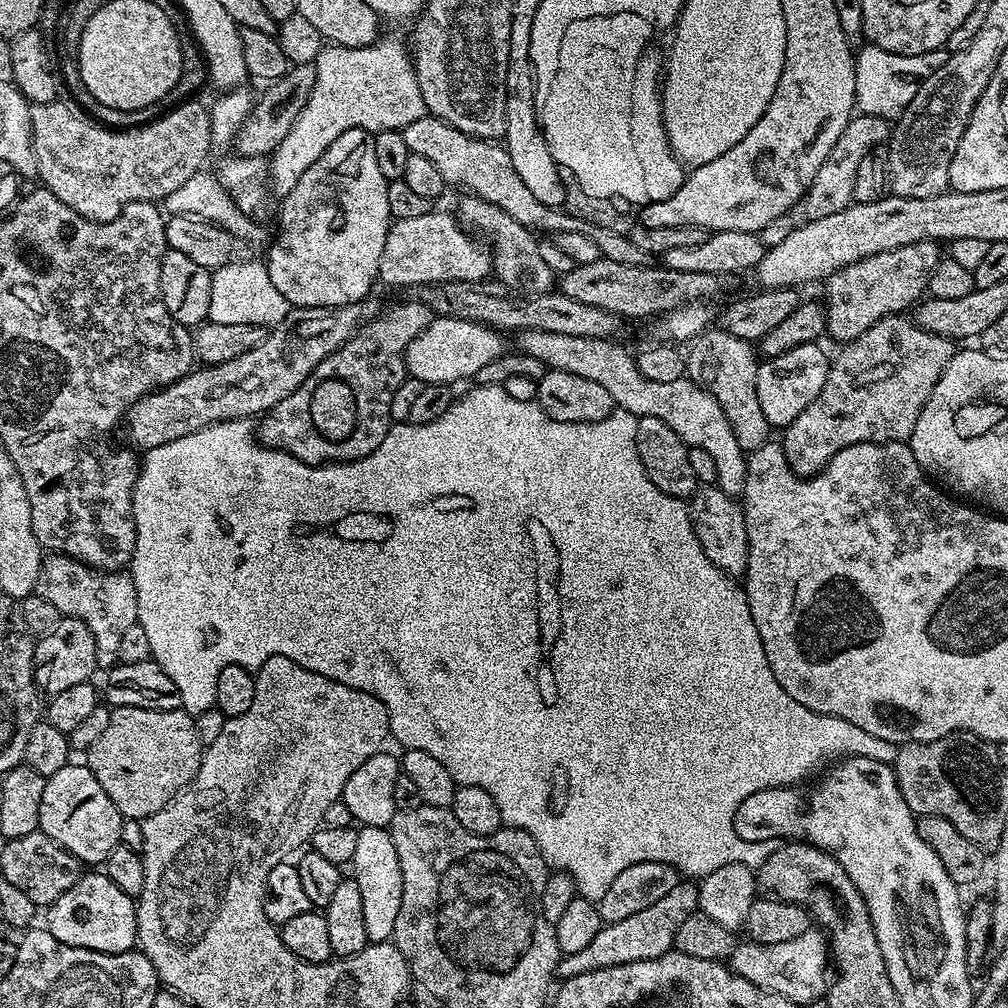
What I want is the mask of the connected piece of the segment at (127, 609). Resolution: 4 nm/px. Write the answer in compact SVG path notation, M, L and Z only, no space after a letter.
M48 554L40 561L40 573L36 583L35 595L46 598L46 602L54 605L54 610L60 612L61 617L73 616L86 626L90 626L90 634L94 634L94 646L96 647L96 663L101 669L107 670L118 661L118 649L122 643L122 637L130 626L138 623L138 594L134 590L134 582L127 571L102 572L99 568L91 568L83 564L81 560L75 560L69 556Z

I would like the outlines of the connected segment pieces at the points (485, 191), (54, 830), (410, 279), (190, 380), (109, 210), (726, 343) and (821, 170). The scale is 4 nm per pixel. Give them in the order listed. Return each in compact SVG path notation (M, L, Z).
M425 114L415 122L410 122L410 126L406 126L402 131L409 153L422 154L422 158L428 159L442 173L445 185L457 184L458 187L464 188L460 190L498 206L498 210L506 210L506 214L510 214L514 222L537 233L555 234L574 230L574 234L586 234L586 238L598 242L601 257L610 262L653 267L654 257L646 250L638 250L638 246L634 246L634 242L627 234L606 230L606 226L594 226L594 222L586 222L582 218L572 216L563 207L542 206L542 202L538 202L538 198L530 194L526 182L518 178L518 170L514 170L514 162L510 162L510 154L503 143L495 140L479 140L470 134L462 134L462 130L431 114Z
M70 762L58 770L58 774L45 779L39 831L58 842L58 846L70 850L81 865L100 866L106 858L110 858L110 850L121 843L120 831L124 821L114 802L110 802L106 790L102 790L98 778L94 778L83 763Z
M433 210L418 218L393 219L388 226L386 246L382 246L378 277L381 285L415 289L417 286L445 284L451 280L475 285L493 275L491 251L479 239L469 235L459 219L451 211L448 212Z
M360 298L346 306L293 307L254 350L230 362L197 367L181 380L149 392L126 413L128 440L133 444L129 445L136 450L157 448L223 420L246 420L269 412L282 398L294 394L318 362L338 350L373 315L370 301Z
M57 98L45 104L32 104L30 126L32 127L32 149L36 155L36 176L43 187L50 189L59 200L66 202L87 220L98 223L113 220L130 202L162 202L178 186L182 186L196 172L205 167L204 159L214 148L210 111L189 98L177 104L162 116L134 128L115 129L99 120L93 120L75 100Z
M712 326L700 333L695 340L691 341L686 352L686 376L700 388L705 388L722 406L722 412L730 422L734 430L734 438L738 438L738 446L742 446L745 454L758 450L758 446L769 443L770 425L766 422L766 414L762 414L762 405L758 403L758 382L756 370L758 367L758 352L753 341L736 338L720 326Z
M863 114L853 115L852 120L842 130L838 142L834 142L834 150L818 166L818 174L814 174L814 182L810 182L808 191L804 194L802 209L808 220L827 218L830 214L838 214L838 210L846 210L853 203L854 182L858 178L858 166L862 166L862 158L872 156L875 148L885 143L890 135L889 121L877 116Z

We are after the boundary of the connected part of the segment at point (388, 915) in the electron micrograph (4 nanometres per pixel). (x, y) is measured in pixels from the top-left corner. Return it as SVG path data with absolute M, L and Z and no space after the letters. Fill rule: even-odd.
M365 828L358 831L358 846L354 846L351 875L358 882L362 894L362 915L366 921L366 934L374 944L391 941L394 922L402 906L402 866L398 862L398 850L394 850L392 834L388 828Z

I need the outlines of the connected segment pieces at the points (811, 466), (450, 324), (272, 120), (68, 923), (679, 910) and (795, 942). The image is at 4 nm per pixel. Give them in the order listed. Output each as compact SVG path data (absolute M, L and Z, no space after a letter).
M904 314L887 316L874 322L866 334L847 341L841 348L844 349L828 365L826 386L822 386L818 398L814 398L814 402L810 402L810 406L806 406L806 410L802 410L802 414L798 414L798 418L783 429L786 462L795 476L817 476L830 458L834 458L838 450L846 450L846 446L862 442L885 444L891 440L911 441L914 422L918 422L918 414L922 414L926 398L930 398L938 378L942 378L942 370L946 370L950 358L958 350L947 336L926 330L915 319Z
M436 316L404 352L407 375L425 384L447 384L456 386L459 380L471 381L482 366L489 365L506 352L501 333L487 324L476 324L472 320L459 320L449 316Z
M297 64L289 67L288 72L282 78L271 81L268 88L253 103L252 110L246 122L242 122L239 132L236 134L234 148L242 156L263 156L271 157L276 147L290 134L290 126L302 114L310 94L314 90L316 81L316 69L312 64Z
M88 870L54 903L47 905L46 927L58 942L99 952L131 952L138 944L137 901L126 895L100 870Z
M679 882L646 910L632 914L630 918L625 918L620 922L605 923L594 938L578 953L561 955L558 965L559 975L564 978L577 976L606 966L642 962L646 958L658 958L662 954L673 951L678 926L682 926L682 922L686 922L686 918L690 918L690 914L697 912L699 907L699 887L692 882Z
M809 930L798 934L798 938L790 938L790 942L747 943L737 943L730 957L732 971L746 978L746 982L765 988L767 992L776 992L787 1000L793 1000L797 1006L807 1006L810 1001L819 1000L827 993L830 983L830 949L823 931Z

